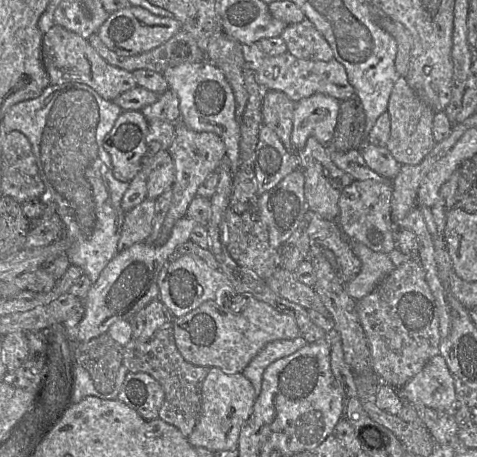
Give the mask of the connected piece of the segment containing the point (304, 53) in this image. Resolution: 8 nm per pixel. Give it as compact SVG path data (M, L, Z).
M308 19L288 25L280 37L286 42L287 51L299 59L330 61L334 58L330 45Z

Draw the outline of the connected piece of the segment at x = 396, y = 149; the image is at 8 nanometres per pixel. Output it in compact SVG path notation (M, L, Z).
M399 76L389 97L387 112L390 116L390 136L386 148L401 165L419 164L436 144L432 131L435 111L414 92L405 77Z

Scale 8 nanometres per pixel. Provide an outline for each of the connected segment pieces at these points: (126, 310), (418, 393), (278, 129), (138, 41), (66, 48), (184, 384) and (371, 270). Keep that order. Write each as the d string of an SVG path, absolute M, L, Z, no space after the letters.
M184 216L175 223L164 245L155 246L154 244L142 242L118 252L103 269L83 299L84 317L78 325L76 342L68 337L70 344L75 347L74 343L87 342L92 338L107 333L114 322L128 320L151 301L159 299L158 278L161 270L176 248L190 240L192 230L197 225L198 223L195 220Z
M440 354L432 357L398 392L405 402L421 403L447 413L454 413L457 408L454 379Z
M277 90L264 91L263 124L278 135L287 149L293 149L291 135L296 102Z
M130 6L110 14L100 27L98 35L110 50L122 56L133 56L159 47L181 30L182 25L175 17L161 17L145 8Z
M54 24L43 36L42 62L50 84L86 84L105 100L113 101L122 93L138 86L133 73L109 64L91 46L88 39L57 24Z
M173 323L159 329L148 341L132 338L123 347L123 364L128 372L148 373L161 384L165 401L159 411L159 418L178 428L188 438L201 413L202 385L210 368L193 365L183 358L176 347Z
M355 240L348 241L354 254L361 261L361 270L356 277L344 283L344 289L357 301L371 293L396 266L388 254L375 252Z

